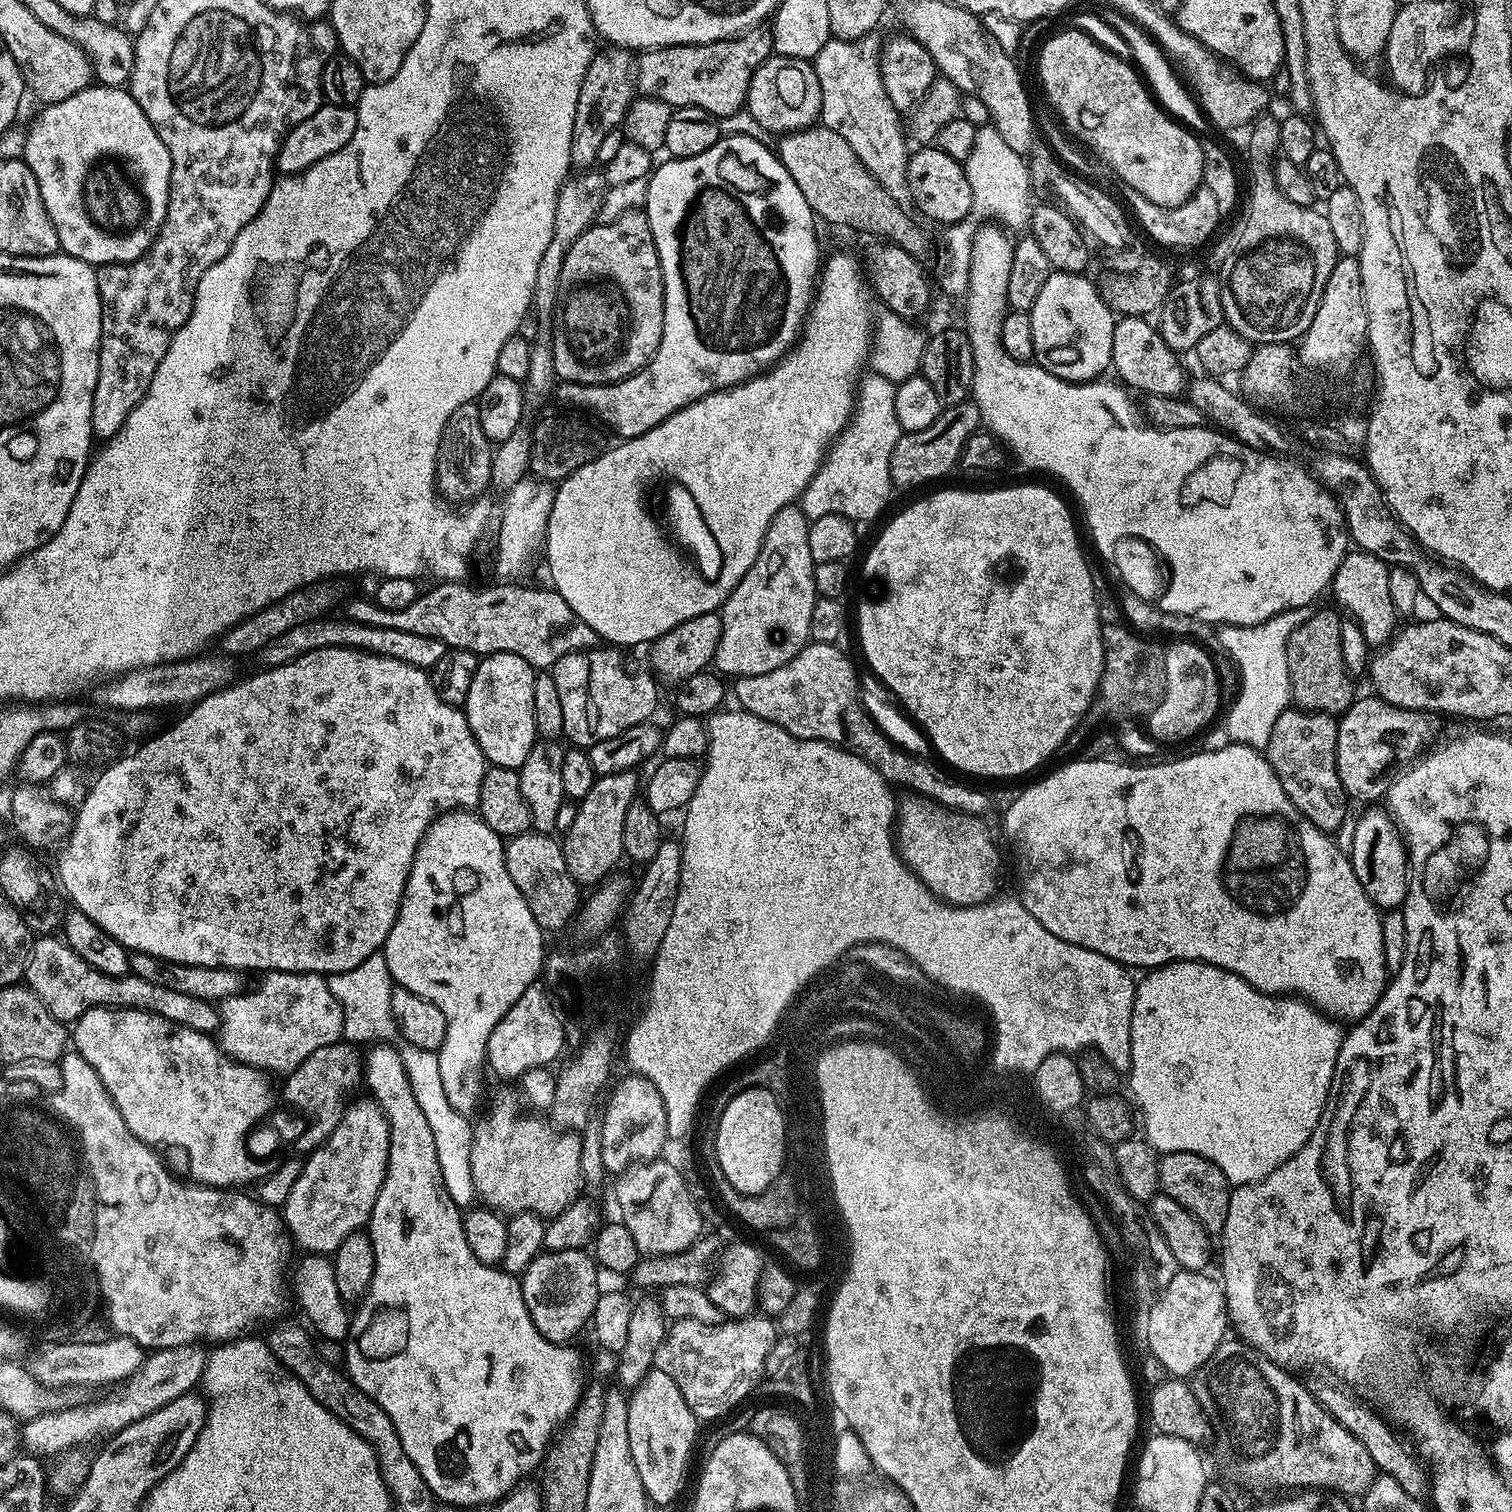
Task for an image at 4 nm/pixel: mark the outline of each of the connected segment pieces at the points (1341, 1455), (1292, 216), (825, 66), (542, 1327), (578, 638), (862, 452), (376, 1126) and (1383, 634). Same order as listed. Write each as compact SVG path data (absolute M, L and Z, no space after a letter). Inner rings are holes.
M1225 1338L1204 1365L1201 1366L1190 1377L1190 1387L1196 1395L1196 1403L1200 1405L1201 1413L1212 1423L1212 1432L1216 1435L1216 1464L1220 1467L1220 1472L1229 1485L1240 1488L1284 1488L1280 1490L1335 1490L1345 1497L1359 1497L1366 1491L1376 1479L1378 1471L1374 1464L1374 1459L1370 1458L1369 1451L1362 1443L1342 1426L1341 1422L1335 1420L1326 1409L1322 1407L1312 1396L1310 1390L1300 1381L1295 1380L1293 1373L1286 1368L1279 1368L1274 1362L1266 1360L1263 1354L1256 1348L1244 1343L1239 1338Z
M1268 115L1257 116L1246 132L1248 156L1256 161L1252 164L1252 197L1248 200L1248 217L1244 220L1244 228L1248 233L1242 236L1238 248L1252 246L1260 238L1274 238L1274 244L1296 244L1296 236L1304 236L1312 248L1320 250L1320 272L1316 276L1316 294L1314 294L1320 300L1322 290L1326 290L1326 278L1330 278L1330 270L1334 270L1338 259L1334 233L1330 230L1330 222L1323 211L1298 202L1290 202L1290 198L1286 198L1286 194L1282 194L1277 188L1276 175L1270 164L1267 164L1267 160L1271 161L1280 147L1280 120Z
M875 28L867 32L864 36L860 36L856 40L844 40L837 37L833 37L828 40L826 46L819 51L816 57L813 57L812 65L815 70L815 76L818 78L820 98L826 98L826 114L842 108L846 110L846 114L850 114L848 110L856 108L856 114L858 110L862 108L870 108L870 104L874 106L880 106L880 98L885 94L880 94L880 85L883 84L880 68L880 58L885 45L886 40L883 40L881 29Z
M585 1250L543 1251L532 1260L520 1281L527 1312L539 1333L548 1341L566 1344L591 1321L600 1293L598 1265Z
M440 582L429 590L421 591L420 596L406 610L382 610L375 599L352 600L348 604L347 619L366 626L380 626L390 630L407 630L409 634L426 634L426 638L438 638L448 648L461 648L474 653L477 658L494 654L518 654L529 666L537 670L551 669L553 664L571 652L587 652L601 643L601 638L551 587L523 588L520 582L495 582L489 588L471 588L468 582Z
M870 374L861 381L850 425L833 443L798 501L801 512L809 521L838 514L862 523L874 519L887 506L890 494L894 492L890 458L903 436L895 413L895 397L896 384L885 376Z
M371 1098L349 1103L338 1126L320 1148L303 1161L298 1182L282 1206L287 1235L301 1244L305 1253L334 1254L350 1234L361 1231L372 1217L374 1202L388 1173L388 1119Z
M1350 550L1344 555L1344 560L1338 566L1336 577L1330 585L1330 592L1336 595L1337 602L1349 612L1347 615L1361 628L1370 646L1387 644L1398 628L1398 613L1394 602L1390 602L1388 569L1389 565L1374 558L1374 554Z

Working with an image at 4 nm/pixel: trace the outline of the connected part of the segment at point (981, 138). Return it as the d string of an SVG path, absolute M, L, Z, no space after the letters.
M990 124L979 127L976 131L974 150L964 161L964 173L970 182L972 200L982 201L988 210L988 220L996 221L1017 232L1025 231L1032 220L1034 191L1031 180L1031 169L1025 160L1011 149L996 128Z

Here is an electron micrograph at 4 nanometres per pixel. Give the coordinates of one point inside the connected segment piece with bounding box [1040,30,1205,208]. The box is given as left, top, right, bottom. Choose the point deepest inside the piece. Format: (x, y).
(1099, 100)

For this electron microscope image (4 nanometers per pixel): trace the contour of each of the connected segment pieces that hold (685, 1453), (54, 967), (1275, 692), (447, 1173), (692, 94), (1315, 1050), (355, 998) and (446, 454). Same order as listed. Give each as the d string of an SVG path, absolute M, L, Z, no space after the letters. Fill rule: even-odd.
M656 1368L646 1374L646 1378L636 1386L628 1401L628 1425L630 1454L634 1458L634 1466L638 1466L638 1478L642 1478L642 1486L649 1501L653 1505L674 1503L684 1488L684 1475L688 1472L688 1459L692 1456L692 1443L696 1440L698 1421L672 1377Z
M44 934L31 941L28 949L28 965L24 971L24 980L29 988L42 998L42 1006L54 1014L54 1018L65 1022L75 1022L86 1010L91 1008L133 1008L150 1014L158 1014L175 1024L186 1026L209 1034L215 1033L220 1024L220 1015L215 1003L202 998L190 998L190 994L177 994L166 990L166 986L154 986L146 978L134 975L111 976L94 970L63 939L52 934Z
M1311 607L1291 608L1262 624L1254 626L1226 624L1219 629L1218 644L1221 644L1232 655L1233 662L1240 667L1240 693L1237 694L1236 701L1228 712L1228 721L1224 724L1225 730L1228 731L1227 739L1231 743L1246 744L1249 748L1257 750L1267 749L1270 734L1274 734L1274 722L1278 722L1280 715L1293 703L1290 666L1287 658L1290 636L1294 634L1294 630L1298 630L1298 626L1302 626L1302 622L1306 622L1306 618L1312 616L1312 613Z
M435 1052L430 1056L424 1056L424 1068L420 1068L418 1106L422 1106L426 1114L426 1122L430 1122L430 1130L434 1130L434 1146L438 1150L438 1166L442 1170L444 1188L456 1204L471 1205L473 1203L471 1200L476 1196L476 1188L472 1185L470 1174L474 1129L468 1125L471 1123L460 1116L458 1110L454 1110L454 1106L450 1106L450 1101L446 1099L446 1090L442 1090L442 1070L438 1070L438 1058Z
M767 27L749 28L747 32L709 44L675 44L669 48L654 48L639 53L636 65L636 83L645 97L660 99L673 109L701 108L717 118L732 115L745 107L748 87L754 70L763 60L773 55L772 34Z
M1176 960L1173 964L1164 964L1161 968L1151 969L1148 976L1136 985L1136 997L1132 1007L1132 1065L1126 1073L1126 1088L1132 1091L1136 1104L1140 1107L1140 1116L1144 1119L1143 1139L1157 1153L1193 1152L1218 1166L1226 1174L1229 1185L1257 1184L1264 1180L1278 1166L1282 1166L1314 1134L1320 1125L1324 1108L1328 1105L1328 1093L1332 1091L1332 1079L1338 1062L1338 1050L1344 1040L1344 1032L1332 1016L1325 1014L1304 998L1293 998L1288 994L1269 994L1259 992L1252 984L1246 983L1238 974L1227 972L1213 964L1204 964L1200 960Z
M383 953L371 955L352 970L329 973L326 979L327 986L339 1005L346 1004L346 1009L343 1010L343 1039L347 1043L368 1044L372 1042L370 1041L372 1038L386 1040L389 1039L388 1036L394 1038L399 1035L390 1010L390 994L394 981Z
M479 403L458 406L442 430L436 459L436 487L453 502L467 502L485 495L492 484L493 451L493 441L482 434Z

